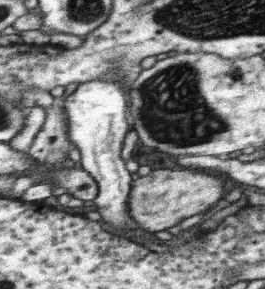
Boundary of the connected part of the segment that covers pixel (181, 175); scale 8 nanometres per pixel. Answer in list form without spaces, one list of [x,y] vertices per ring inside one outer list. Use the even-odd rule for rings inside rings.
[[[156,169],[146,176],[140,176],[132,183],[130,194],[130,215],[139,228],[148,232],[160,232],[179,225],[183,220],[204,213],[226,194],[226,182],[216,176],[202,174],[196,169]]]

